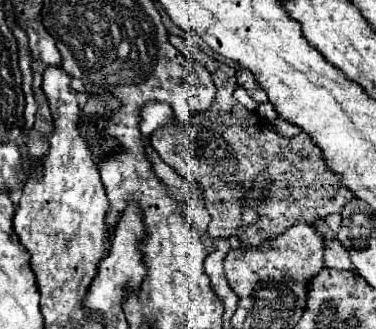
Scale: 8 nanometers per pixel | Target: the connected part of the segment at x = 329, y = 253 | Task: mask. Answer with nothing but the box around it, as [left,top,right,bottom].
[324,240,354,270]

